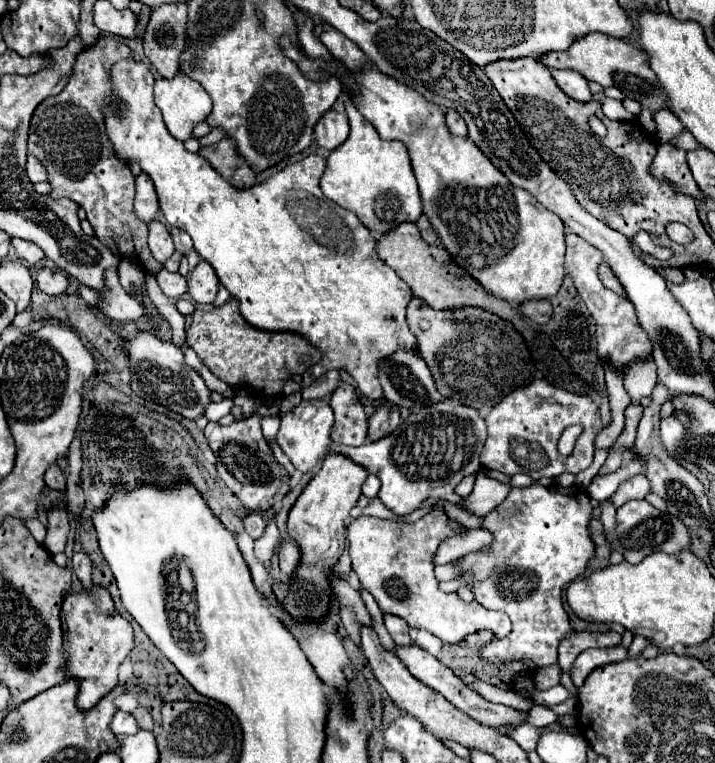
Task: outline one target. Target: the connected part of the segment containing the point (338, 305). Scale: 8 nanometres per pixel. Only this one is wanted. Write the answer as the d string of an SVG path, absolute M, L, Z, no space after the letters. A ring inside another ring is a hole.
M133 58L119 60L111 68L115 104L103 106L103 116L115 156L127 166L137 164L151 178L167 222L193 238L195 252L213 266L219 282L239 300L241 316L251 326L261 330L291 330L323 350L319 364L303 374L303 386L309 386L323 372L345 368L365 396L373 400L383 398L377 380L377 362L393 354L397 346L415 346L415 336L405 322L405 308L413 292L395 270L379 260L371 230L363 226L355 214L325 198L321 192L319 178L325 170L325 158L309 154L269 176L267 182L253 184L251 188L231 188L223 176L215 174L215 168L211 168L203 156L187 152L183 142L167 132L161 112L153 102L153 82L155 78L149 66Z

